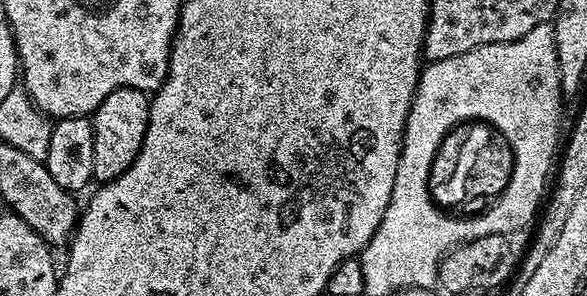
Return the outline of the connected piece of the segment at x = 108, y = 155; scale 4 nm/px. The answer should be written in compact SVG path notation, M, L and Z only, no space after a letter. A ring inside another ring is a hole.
M119 88L98 105L91 117L94 130L93 181L107 182L118 178L131 166L134 158L138 158L148 129L149 103L149 93L139 92L136 88Z

